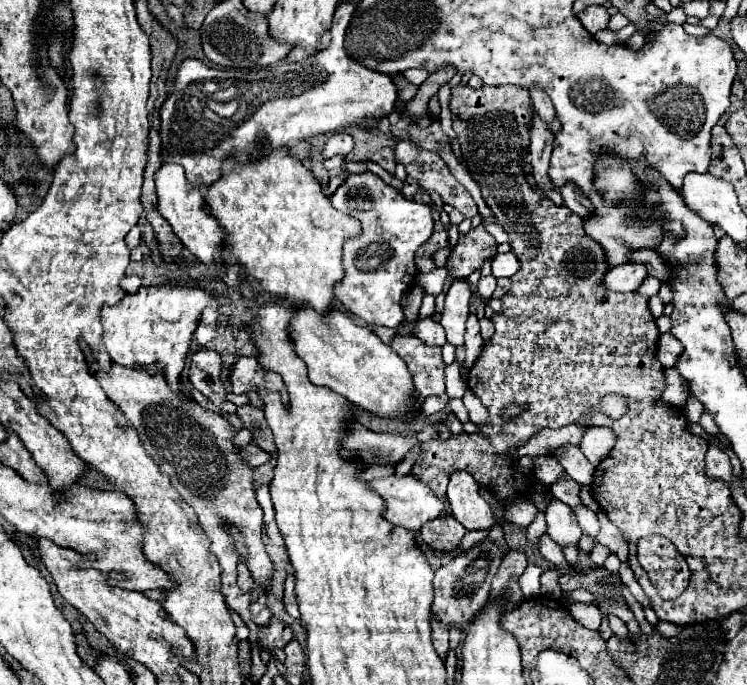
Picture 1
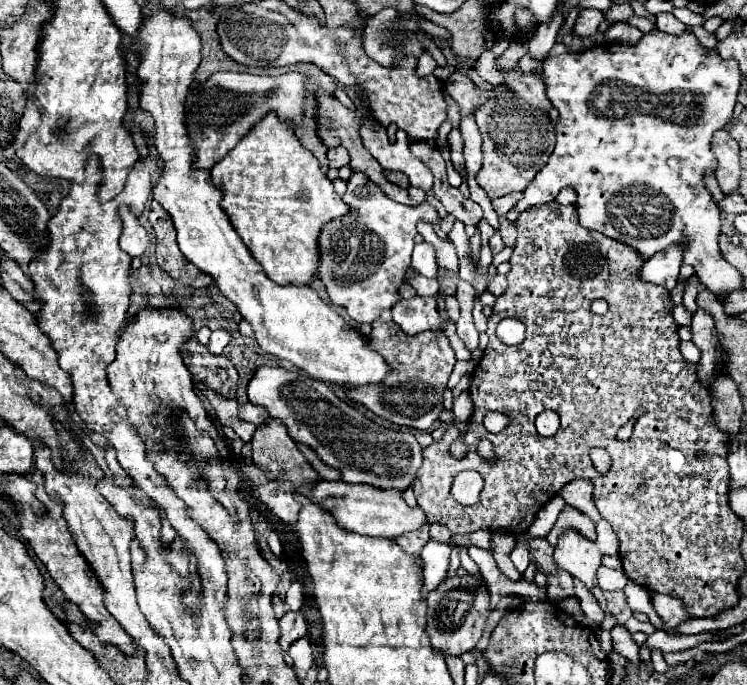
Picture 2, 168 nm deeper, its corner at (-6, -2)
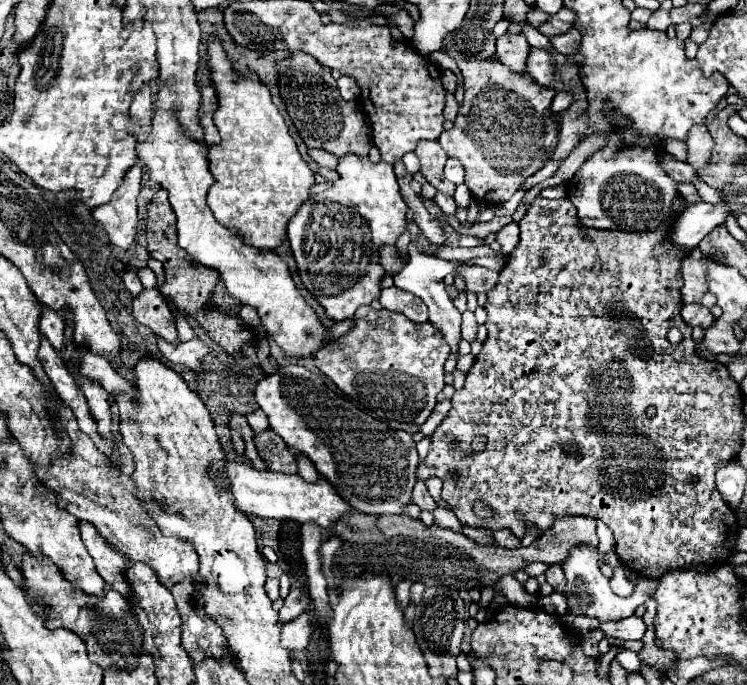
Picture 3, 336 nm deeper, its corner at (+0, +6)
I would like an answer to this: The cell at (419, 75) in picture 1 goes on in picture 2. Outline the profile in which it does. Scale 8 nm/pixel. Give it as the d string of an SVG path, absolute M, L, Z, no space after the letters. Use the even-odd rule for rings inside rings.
M423 53L421 59L419 59L419 63L417 63L417 69L415 69L415 71L417 71L419 77L427 77L427 75L433 75L435 67L437 67L435 59L433 59L429 53Z

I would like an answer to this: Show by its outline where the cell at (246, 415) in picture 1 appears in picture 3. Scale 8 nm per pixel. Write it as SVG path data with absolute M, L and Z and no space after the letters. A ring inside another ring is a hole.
M297 455L297 465L299 465L299 475L301 475L305 481L315 483L315 479L319 477L319 473L317 473L317 469L313 467L313 463L309 463L307 457Z

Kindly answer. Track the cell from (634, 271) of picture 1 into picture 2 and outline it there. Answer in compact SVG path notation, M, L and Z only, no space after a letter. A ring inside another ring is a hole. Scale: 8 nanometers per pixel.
M671 245L665 251L653 255L649 261L645 261L645 265L639 269L639 279L645 283L661 285L665 289L673 289L681 269L681 259L683 245Z

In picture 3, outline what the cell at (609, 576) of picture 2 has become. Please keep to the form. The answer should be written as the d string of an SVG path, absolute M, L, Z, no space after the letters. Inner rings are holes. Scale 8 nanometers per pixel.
M623 567L613 569L613 577L611 577L611 589L621 595L621 597L629 597L633 593L633 583L627 579L627 575L623 573Z

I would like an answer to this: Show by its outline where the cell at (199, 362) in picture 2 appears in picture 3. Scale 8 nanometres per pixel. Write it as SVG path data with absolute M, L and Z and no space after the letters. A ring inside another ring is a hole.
M143 289L137 297L133 297L131 309L133 317L141 325L147 325L155 335L163 337L169 343L179 341L173 313L157 289Z

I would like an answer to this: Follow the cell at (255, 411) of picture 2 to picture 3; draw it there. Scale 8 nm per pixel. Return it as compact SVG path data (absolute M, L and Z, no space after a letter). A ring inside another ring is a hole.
M261 409L249 413L249 415L247 415L247 421L249 421L249 425L251 425L251 429L253 429L255 433L261 433L261 431L269 429L269 421L265 419L265 413L263 413Z

